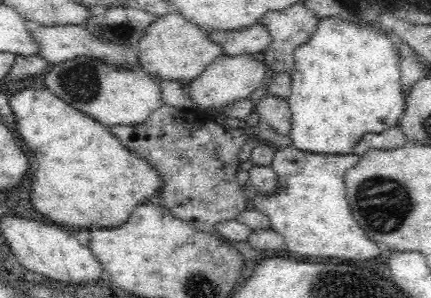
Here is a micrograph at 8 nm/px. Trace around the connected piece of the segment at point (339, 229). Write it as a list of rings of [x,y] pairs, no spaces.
[[[281,147],[274,153],[271,167],[278,178],[278,189],[272,195],[256,195],[251,209],[268,217],[270,229],[282,235],[286,251],[302,257],[334,257],[346,261],[366,261],[380,249],[364,235],[350,215],[346,201],[344,175],[360,157],[354,153],[312,153],[292,147]]]

